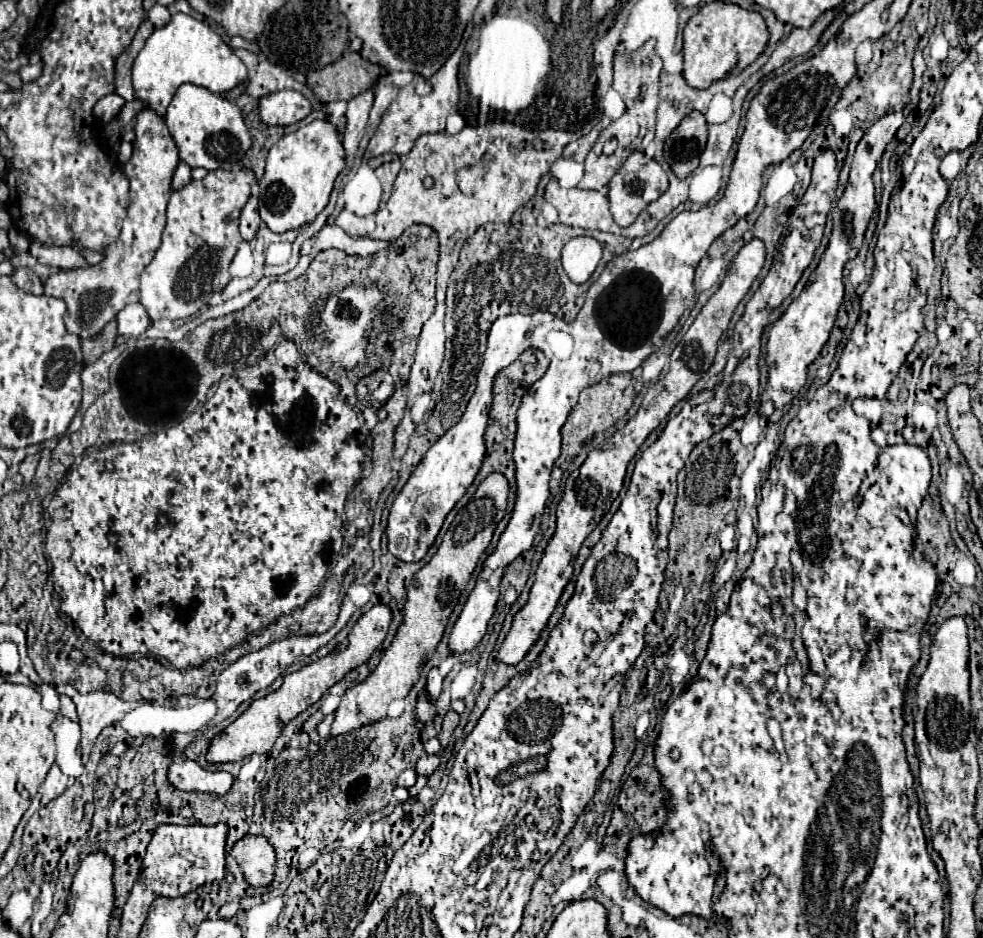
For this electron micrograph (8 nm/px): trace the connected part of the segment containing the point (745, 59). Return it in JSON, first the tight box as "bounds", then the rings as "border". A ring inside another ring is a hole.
{"bounds":[683,2,769,88],"border":[[[709,2],[705,4],[685,26],[683,30],[683,56],[685,56],[685,68],[683,76],[691,88],[709,88],[713,82],[729,76],[729,74],[739,74],[745,66],[755,62],[763,48],[769,42],[769,30],[761,14],[743,10],[737,4],[725,4],[725,2]]]}

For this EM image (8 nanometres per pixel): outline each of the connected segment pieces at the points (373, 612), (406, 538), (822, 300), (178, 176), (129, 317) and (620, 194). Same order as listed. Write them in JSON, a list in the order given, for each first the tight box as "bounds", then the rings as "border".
[{"bounds":[207,604,393,762],"border":[[[375,604],[371,610],[367,610],[357,624],[353,626],[353,630],[349,632],[349,636],[327,656],[303,666],[297,672],[285,674],[283,676],[283,686],[259,700],[255,700],[235,722],[231,722],[219,736],[213,738],[209,752],[207,752],[207,760],[209,762],[235,762],[235,760],[243,760],[247,756],[255,754],[269,754],[269,750],[273,748],[277,736],[281,734],[281,730],[285,728],[285,724],[289,724],[297,714],[305,712],[311,704],[315,704],[333,684],[337,684],[347,672],[351,672],[353,668],[359,668],[361,664],[365,664],[371,654],[383,644],[389,624],[391,624],[393,612],[387,604]]]},{"bounds":[387,316,517,562],"border":[[[501,316],[501,322],[497,326],[491,326],[489,330],[489,342],[485,360],[481,366],[481,372],[477,376],[477,390],[473,398],[469,400],[469,406],[463,414],[463,418],[451,426],[423,456],[417,470],[411,474],[409,482],[403,486],[403,490],[397,494],[389,524],[387,524],[387,538],[389,538],[389,552],[403,562],[419,562],[427,550],[433,546],[445,516],[451,512],[451,508],[463,498],[471,482],[475,480],[483,458],[485,458],[485,430],[487,430],[487,416],[493,404],[493,380],[499,370],[509,366],[509,362],[515,362],[517,354],[513,354],[513,322],[509,322],[509,316]]]},{"bounds":[767,110,907,408],"border":[[[907,110],[901,112],[901,116],[883,116],[881,126],[871,126],[865,136],[859,142],[859,154],[855,154],[851,164],[851,176],[849,184],[837,202],[833,210],[833,232],[829,238],[829,246],[815,268],[811,272],[811,278],[799,298],[791,302],[791,306],[785,310],[785,314],[779,318],[779,322],[773,324],[769,332],[767,342],[767,366],[769,366],[769,380],[767,380],[767,394],[773,400],[775,408],[783,408],[789,404],[799,390],[807,382],[807,370],[809,366],[819,358],[821,348],[829,340],[831,328],[837,320],[837,312],[843,304],[845,296],[845,284],[843,284],[843,268],[849,260],[853,260],[863,246],[865,230],[869,226],[869,220],[875,212],[875,188],[873,188],[873,172],[877,168],[877,162],[881,160],[887,144],[895,138],[895,132],[907,118]]]},{"bounds":[173,162,191,190],"border":[[[180,162],[179,166],[177,166],[177,170],[175,170],[175,176],[173,176],[173,188],[175,190],[179,190],[183,188],[183,186],[187,186],[191,182],[191,168],[185,164],[185,162]]]},{"bounds":[117,304,149,338],"border":[[[129,304],[117,314],[117,332],[127,338],[137,338],[143,334],[149,326],[149,316],[145,314],[145,308],[137,304]]]},{"bounds":[609,152,669,226],"border":[[[633,152],[625,164],[619,168],[619,172],[613,176],[613,180],[609,182],[609,204],[611,204],[611,214],[615,218],[615,222],[619,226],[629,226],[635,222],[635,218],[639,216],[641,210],[645,210],[653,200],[657,200],[665,190],[667,190],[669,182],[667,182],[667,174],[661,168],[661,164],[657,164],[655,160],[645,158],[643,152]]]}]

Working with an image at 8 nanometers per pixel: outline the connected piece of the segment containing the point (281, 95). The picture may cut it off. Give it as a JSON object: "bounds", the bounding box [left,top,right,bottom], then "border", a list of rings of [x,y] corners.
{"bounds":[259,90,311,126],"border":[[[281,90],[261,98],[259,116],[271,126],[291,126],[311,114],[311,102],[297,90]]]}

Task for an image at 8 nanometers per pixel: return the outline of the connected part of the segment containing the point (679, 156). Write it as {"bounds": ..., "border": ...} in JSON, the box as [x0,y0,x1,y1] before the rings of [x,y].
{"bounds":[663,112,707,178],"border":[[[691,112],[665,142],[663,156],[677,178],[687,178],[697,166],[707,144],[707,122],[701,112]]]}

